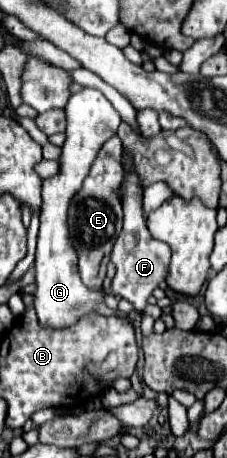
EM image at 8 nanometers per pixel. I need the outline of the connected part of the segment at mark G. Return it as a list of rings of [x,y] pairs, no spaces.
[[[83,87],[75,95],[69,97],[65,107],[67,129],[65,129],[65,145],[63,155],[59,159],[61,171],[59,175],[43,181],[43,209],[41,209],[41,227],[37,237],[37,257],[35,257],[35,311],[39,317],[39,325],[45,329],[67,329],[73,327],[85,315],[111,315],[113,311],[105,305],[105,295],[101,291],[93,291],[83,285],[77,271],[77,255],[69,241],[67,231],[67,207],[71,197],[79,191],[83,179],[91,163],[95,161],[99,147],[117,133],[121,123],[119,113],[105,99],[105,95],[93,87]]]

